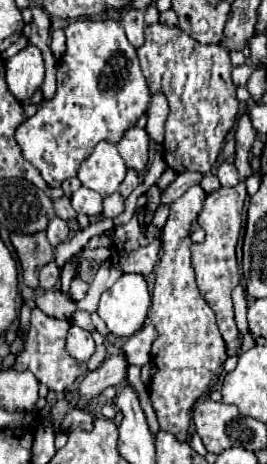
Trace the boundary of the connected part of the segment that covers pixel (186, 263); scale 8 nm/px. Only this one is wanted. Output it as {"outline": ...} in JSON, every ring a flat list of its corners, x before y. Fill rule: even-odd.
{"outline":[[192,186,168,208,168,220,160,236,162,256,154,268,156,284,148,314,150,324,158,330,158,338,150,352,150,360,158,368,158,374,150,382,150,400,160,428,172,432,178,440,188,440,192,406,216,386,226,360,226,346,218,332,214,310,200,296,194,280,194,268,190,264,190,226,196,222,204,198,206,192,200,186]]}

